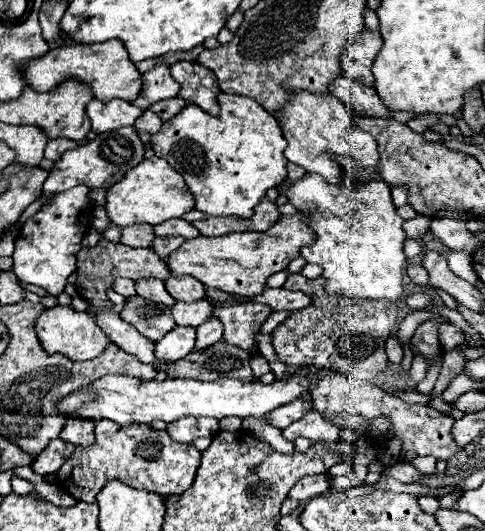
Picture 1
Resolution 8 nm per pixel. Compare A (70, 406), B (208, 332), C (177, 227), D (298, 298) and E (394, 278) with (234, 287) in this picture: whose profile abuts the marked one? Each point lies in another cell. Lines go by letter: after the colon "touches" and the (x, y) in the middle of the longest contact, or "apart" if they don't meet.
A: apart
B: apart
C: touches (191, 237)
D: touches (259, 293)
E: touches (308, 227)

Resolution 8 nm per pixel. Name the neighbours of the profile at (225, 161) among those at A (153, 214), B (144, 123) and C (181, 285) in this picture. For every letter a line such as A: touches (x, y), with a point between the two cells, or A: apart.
A: touches (180, 175)
B: touches (159, 129)
C: apart

